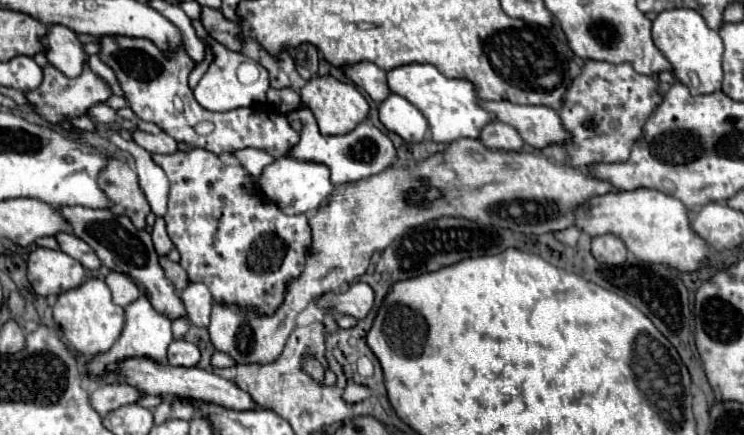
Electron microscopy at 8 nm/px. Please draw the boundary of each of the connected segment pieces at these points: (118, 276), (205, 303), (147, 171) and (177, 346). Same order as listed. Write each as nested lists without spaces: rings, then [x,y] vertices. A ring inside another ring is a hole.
[[[112,271],[112,273],[106,277],[106,285],[108,285],[110,291],[112,291],[114,303],[120,305],[120,307],[130,305],[130,303],[136,301],[138,295],[140,295],[140,289],[136,289],[136,285],[132,283],[132,279],[130,279],[130,277],[124,277],[124,273]]]
[[[190,283],[182,293],[180,299],[184,303],[186,315],[192,325],[208,327],[210,325],[210,311],[212,311],[212,295],[206,285]]]
[[[108,131],[106,135],[116,147],[128,151],[134,157],[140,189],[142,189],[144,197],[148,199],[148,203],[152,207],[152,213],[156,217],[164,217],[166,215],[166,205],[168,205],[168,193],[170,193],[166,173],[160,169],[160,165],[156,165],[156,161],[152,161],[152,155],[146,149],[138,147],[134,141],[124,141],[114,131]]]
[[[184,339],[172,341],[168,347],[168,363],[180,365],[180,367],[194,367],[200,361],[200,351],[194,343],[188,343]]]

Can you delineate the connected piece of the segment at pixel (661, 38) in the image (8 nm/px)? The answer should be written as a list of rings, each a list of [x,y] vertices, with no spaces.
[[[692,9],[662,11],[652,25],[652,37],[658,49],[672,63],[676,77],[690,89],[692,95],[714,93],[720,89],[724,45],[722,45],[718,31],[710,29],[696,11]]]

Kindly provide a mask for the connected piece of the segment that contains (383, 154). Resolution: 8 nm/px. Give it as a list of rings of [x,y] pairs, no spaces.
[[[300,107],[298,111],[288,115],[290,123],[294,125],[294,129],[300,131],[300,143],[290,151],[292,157],[296,159],[306,159],[306,161],[318,161],[330,167],[330,179],[334,185],[348,185],[348,183],[356,183],[362,181],[364,177],[372,177],[376,173],[382,173],[384,169],[392,167],[396,163],[396,149],[392,145],[392,141],[374,125],[362,121],[360,125],[356,125],[356,129],[352,129],[346,135],[330,135],[324,137],[320,135],[318,127],[314,127],[314,117],[310,113],[310,109]]]

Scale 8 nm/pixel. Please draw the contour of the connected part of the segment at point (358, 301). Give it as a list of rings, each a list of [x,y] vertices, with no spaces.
[[[356,283],[348,287],[346,293],[334,295],[328,293],[318,301],[318,307],[330,313],[346,313],[356,319],[364,319],[374,307],[374,291],[368,283]]]

